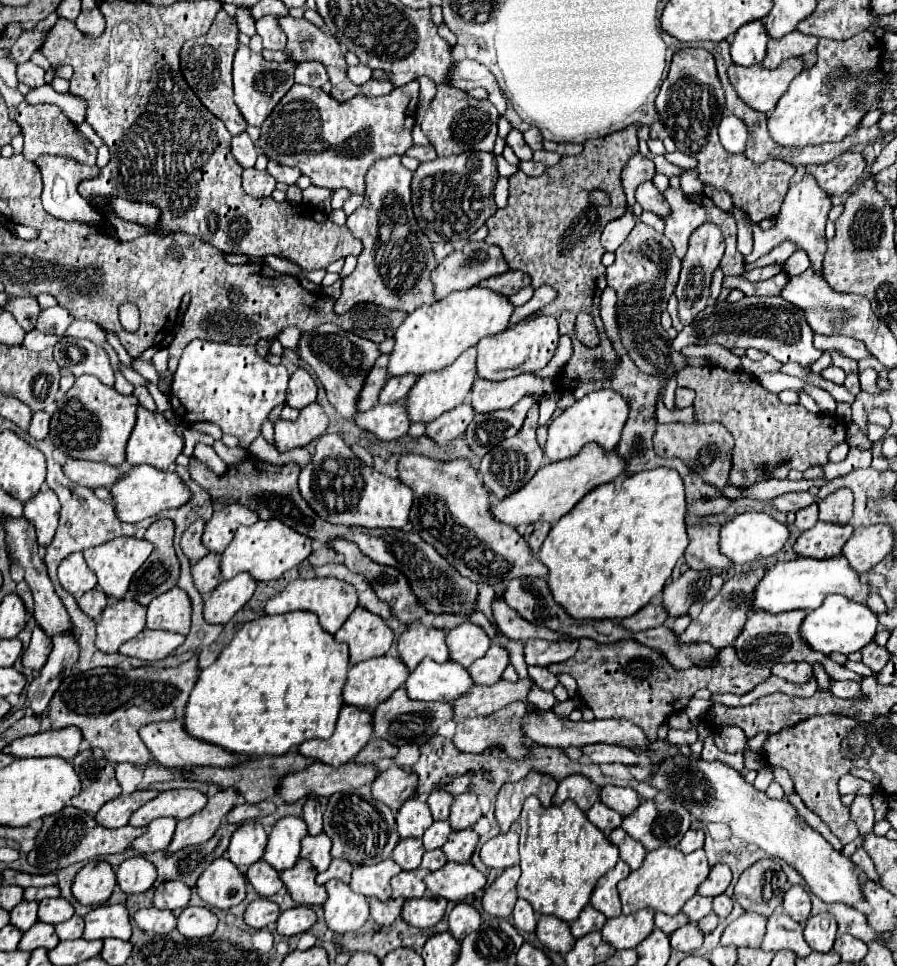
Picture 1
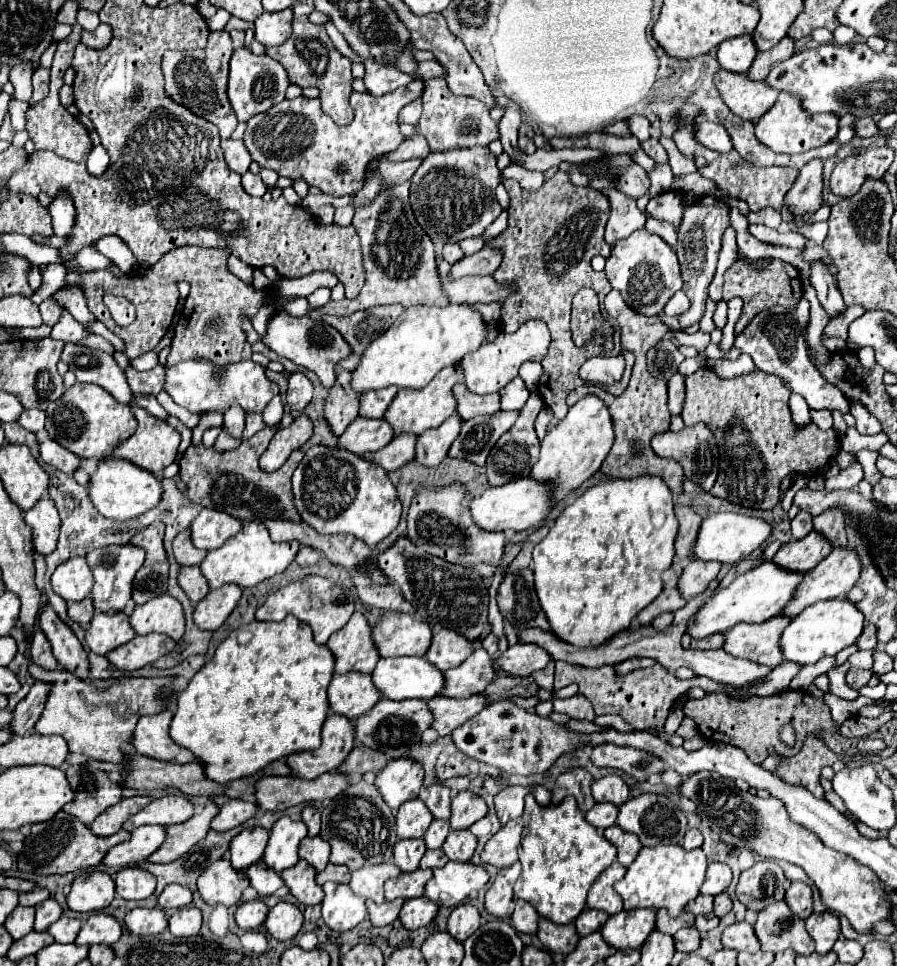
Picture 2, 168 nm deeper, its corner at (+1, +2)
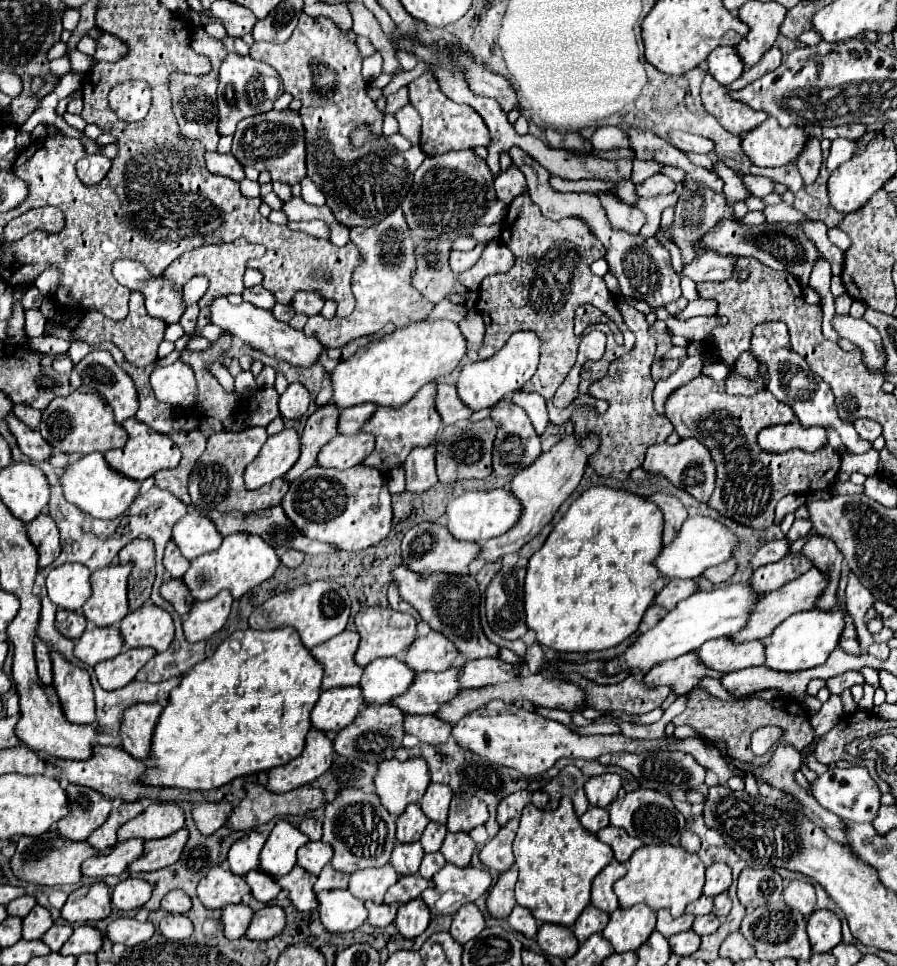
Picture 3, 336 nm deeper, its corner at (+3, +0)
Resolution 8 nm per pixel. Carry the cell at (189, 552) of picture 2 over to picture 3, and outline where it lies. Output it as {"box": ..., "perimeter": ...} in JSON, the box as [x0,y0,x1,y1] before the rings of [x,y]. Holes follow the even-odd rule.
{"box":[163,542,189,578],"perimeter":[[[169,542],[165,546],[165,556],[163,556],[163,566],[169,572],[171,578],[181,578],[185,574],[185,570],[189,568],[189,560],[185,560],[181,556],[181,552],[177,550],[177,546],[173,546],[173,542]]]}

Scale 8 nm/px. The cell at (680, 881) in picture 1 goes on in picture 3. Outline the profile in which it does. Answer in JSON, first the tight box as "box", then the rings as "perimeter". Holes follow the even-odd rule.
{"box":[615,846,705,918],"perimeter":[[[641,846],[633,852],[627,862],[627,874],[615,882],[615,894],[619,898],[619,908],[631,908],[639,902],[647,904],[651,910],[669,910],[673,918],[685,912],[689,902],[695,902],[703,894],[705,866],[697,854],[687,852],[681,846]]]}

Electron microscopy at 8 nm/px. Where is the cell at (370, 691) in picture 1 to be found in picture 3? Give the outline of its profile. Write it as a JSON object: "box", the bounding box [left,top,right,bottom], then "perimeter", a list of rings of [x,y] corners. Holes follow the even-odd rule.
{"box":[311,688,363,734],"perimeter":[[[333,688],[321,692],[313,714],[311,714],[311,726],[321,732],[333,732],[337,734],[345,726],[353,722],[353,718],[363,708],[361,688]]]}

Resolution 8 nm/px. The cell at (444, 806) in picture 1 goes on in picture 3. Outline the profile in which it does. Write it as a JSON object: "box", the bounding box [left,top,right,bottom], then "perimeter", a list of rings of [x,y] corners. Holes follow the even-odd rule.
{"box":[419,784,453,824],"perimeter":[[[429,784],[429,788],[427,788],[425,796],[421,798],[419,806],[429,820],[445,824],[451,796],[453,796],[453,792],[447,784]]]}

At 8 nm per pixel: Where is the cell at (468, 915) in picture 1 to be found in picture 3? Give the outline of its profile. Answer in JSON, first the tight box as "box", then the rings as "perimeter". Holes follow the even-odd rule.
{"box":[451,904,485,944],"perimeter":[[[465,904],[461,906],[461,910],[457,910],[457,914],[453,916],[453,924],[451,924],[451,936],[459,942],[465,944],[471,938],[479,936],[479,932],[485,928],[485,920],[481,910],[475,904]]]}

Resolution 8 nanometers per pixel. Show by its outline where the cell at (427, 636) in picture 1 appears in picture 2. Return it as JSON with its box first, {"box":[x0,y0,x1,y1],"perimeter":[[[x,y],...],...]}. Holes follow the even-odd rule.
{"box":[373,614,431,656],"perimeter":[[[385,614],[373,628],[381,656],[425,656],[431,638],[431,626],[409,614]]]}

